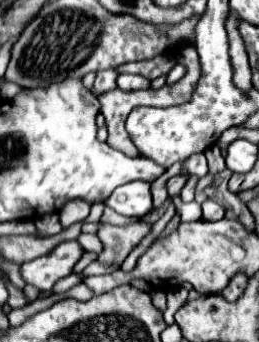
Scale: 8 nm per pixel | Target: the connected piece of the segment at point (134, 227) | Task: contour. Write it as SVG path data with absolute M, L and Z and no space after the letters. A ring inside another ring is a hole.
M99 222L97 236L103 244L103 250L97 254L97 262L119 268L123 264L123 260L127 258L127 254L141 242L141 238L149 230L151 230L151 226L143 224L143 222L135 222L131 226L123 226L123 228Z

